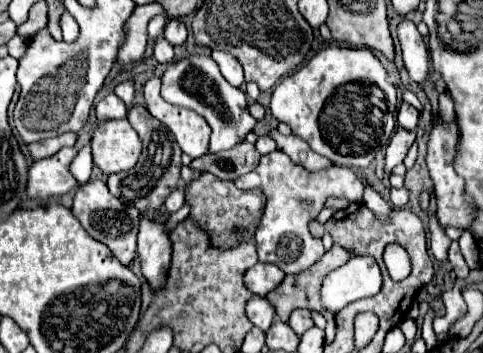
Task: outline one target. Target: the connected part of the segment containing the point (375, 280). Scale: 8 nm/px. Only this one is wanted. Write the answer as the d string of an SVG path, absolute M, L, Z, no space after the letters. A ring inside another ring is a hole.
M351 256L341 268L333 270L321 286L321 300L323 306L327 308L327 312L331 312L333 316L343 310L347 304L361 300L361 298L369 298L375 296L381 290L381 272L377 262L371 256Z

